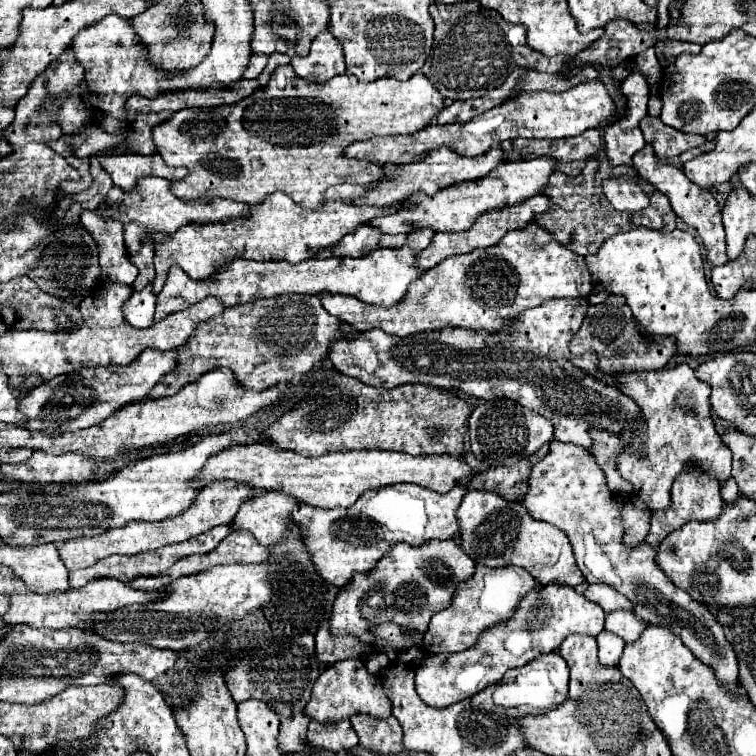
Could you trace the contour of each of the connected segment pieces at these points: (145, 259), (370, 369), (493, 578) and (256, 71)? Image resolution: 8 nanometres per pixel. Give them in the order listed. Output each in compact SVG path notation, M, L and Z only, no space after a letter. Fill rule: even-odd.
M141 178L141 182L137 182L137 186L133 186L133 190L127 190L127 192L113 186L109 194L101 200L97 210L103 218L117 218L123 222L129 260L139 268L139 276L133 288L143 290L147 284L153 282L155 268L153 268L153 246L149 242L141 244L141 238L149 240L149 234L155 234L155 232L173 234L181 226L185 226L185 222L223 222L223 220L241 218L249 212L249 206L227 200L227 198L195 198L195 200L177 198L175 194L171 194L169 182L165 178Z
M585 298L545 302L545 306L527 309L515 317L513 333L508 333L506 327L500 333L453 328L399 338L383 330L367 330L351 338L343 336L333 340L329 360L341 374L375 388L389 390L419 382L475 398L517 400L521 406L553 422L555 440L589 448L591 428L619 434L627 422L637 420L639 408L619 388L589 378L569 362L569 340L581 326L587 306ZM473 368L477 368L479 374L473 374Z
M479 564L475 574L465 584L459 584L459 588L453 594L451 606L433 614L429 628L423 634L425 648L433 654L437 652L453 654L453 652L463 652L471 648L485 628L491 628L499 622L509 620L515 614L519 600L537 586L539 584L523 568L517 568L517 566L485 568Z
M251 54L251 58L249 58L249 66L245 68L243 78L257 78L257 76L263 72L265 66L267 66L267 56Z

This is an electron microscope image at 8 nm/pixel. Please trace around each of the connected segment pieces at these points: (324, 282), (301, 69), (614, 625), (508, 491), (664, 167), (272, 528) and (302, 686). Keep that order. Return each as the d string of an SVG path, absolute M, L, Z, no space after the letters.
M417 230L407 236L407 244L399 250L395 248L377 248L373 254L367 254L365 258L329 258L329 260L317 260L307 258L305 262L291 264L285 260L245 260L237 258L233 262L225 262L221 270L215 270L209 278L203 280L191 280L179 266L171 266L167 274L167 282L157 296L157 310L153 322L159 322L161 318L167 318L169 314L183 310L185 306L191 306L207 296L215 296L221 300L223 306L239 306L247 304L259 298L271 298L281 294L319 294L321 290L329 290L331 294L347 294L355 296L357 300L365 304L379 304L379 306L393 306L401 302L405 296L409 284L421 276L421 270L413 266L415 256L431 242L433 230Z
M329 30L321 32L313 40L311 52L307 56L295 56L291 66L301 78L311 82L325 82L333 76L345 74L343 50Z
M615 610L605 618L605 630L621 636L625 642L635 642L645 630L645 626L647 622L639 620L633 612L625 612L625 610Z
M545 444L533 458L523 458L515 466L497 466L489 468L487 472L475 474L473 480L467 484L467 490L489 490L497 492L505 500L519 500L527 492L527 480L531 474L531 468L547 456L549 444Z
M645 144L643 150L639 150L635 156L633 156L633 168L639 172L641 178L645 178L655 190L659 190L661 194L665 194L671 202L671 210L681 216L681 220L695 228L705 244L705 250L707 250L707 260L709 260L709 266L721 266L721 264L727 264L729 262L729 256L725 252L725 230L723 230L723 222L721 222L721 210L719 210L719 204L715 200L715 196L707 190L707 188L697 188L685 174L683 170L675 168L673 164L665 164L665 162L659 162L657 156L653 154L653 146Z
M263 492L241 504L237 520L233 520L229 526L231 530L249 530L257 542L271 546L283 540L285 530L299 532L297 524L293 524L289 518L293 506L297 506L297 502L283 492Z
M301 634L293 638L267 638L259 642L255 648L245 648L239 652L239 658L225 666L225 682L229 686L235 702L243 702L249 698L263 700L269 704L279 720L279 748L283 752L307 750L307 724L309 716L305 716L303 708L311 698L311 688L319 678L319 660L315 656L315 638L311 634Z

